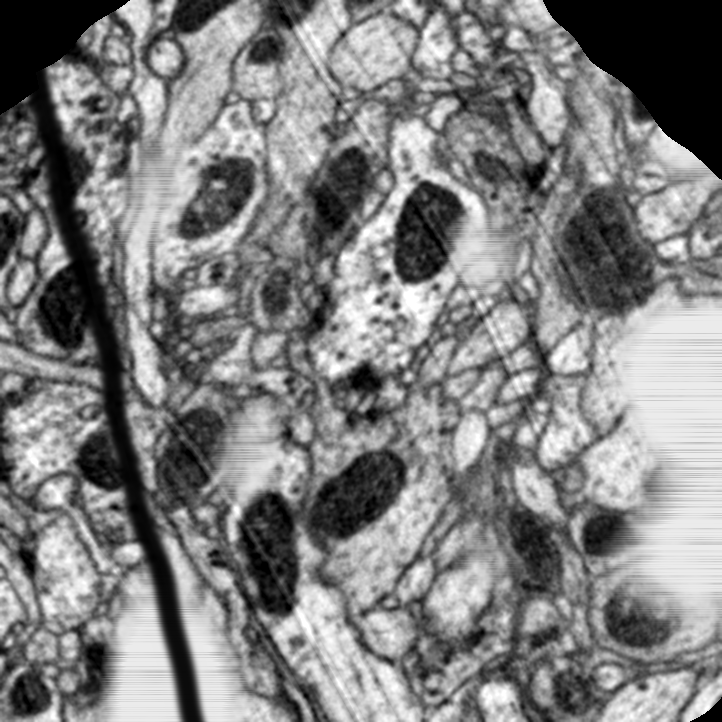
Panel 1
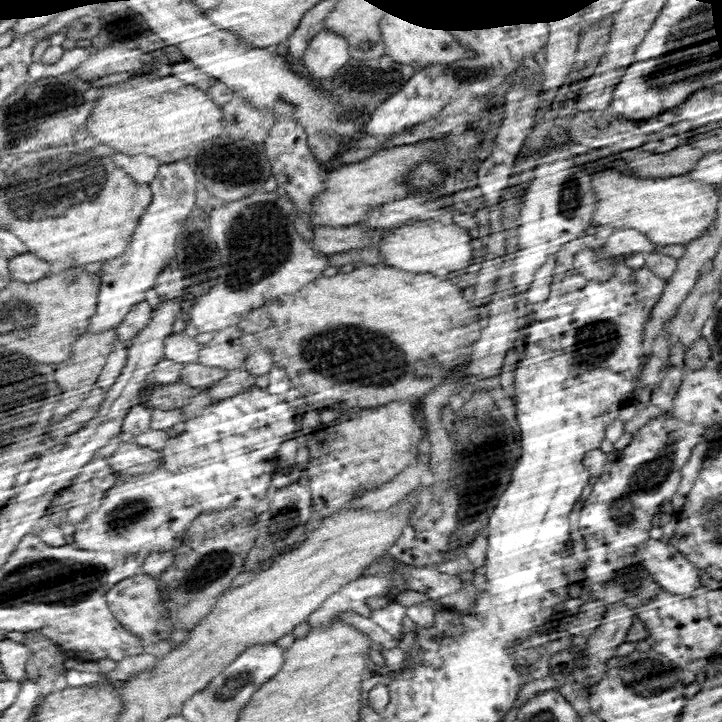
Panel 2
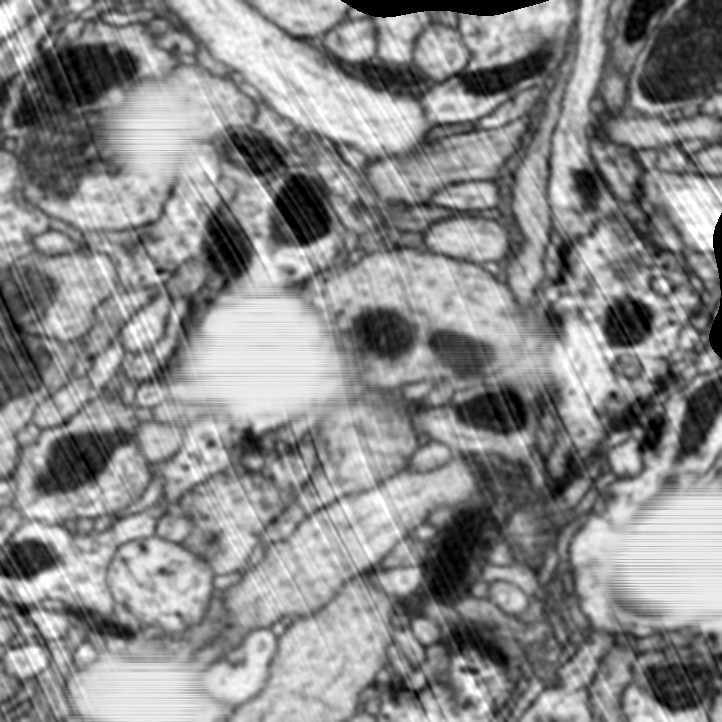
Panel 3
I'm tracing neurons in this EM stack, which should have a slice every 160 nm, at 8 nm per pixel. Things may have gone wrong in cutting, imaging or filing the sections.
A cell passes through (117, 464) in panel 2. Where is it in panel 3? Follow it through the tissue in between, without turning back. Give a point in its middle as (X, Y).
(159, 441)

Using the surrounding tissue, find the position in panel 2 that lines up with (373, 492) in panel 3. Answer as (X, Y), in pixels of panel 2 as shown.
(379, 497)

